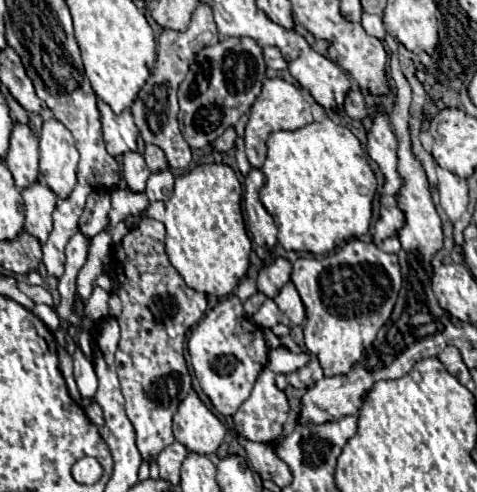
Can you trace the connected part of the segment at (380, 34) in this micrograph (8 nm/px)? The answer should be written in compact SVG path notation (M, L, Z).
M364 13L362 15L362 27L366 29L368 35L372 37L378 37L378 39L384 39L384 25L382 25L382 19L378 15L370 15L370 13Z

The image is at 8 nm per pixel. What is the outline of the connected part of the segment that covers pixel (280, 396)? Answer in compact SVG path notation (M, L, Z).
M264 367L262 373L258 375L256 383L254 383L254 389L250 393L250 397L240 405L240 409L234 413L234 431L244 437L244 439L250 439L250 441L260 441L260 443L274 443L278 441L278 437L282 435L282 429L284 429L284 423L286 423L286 417L288 417L288 399L284 395L284 391L280 391L274 383L274 371Z

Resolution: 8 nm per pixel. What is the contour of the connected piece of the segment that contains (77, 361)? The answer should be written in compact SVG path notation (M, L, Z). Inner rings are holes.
M80 349L74 351L74 379L76 379L76 385L82 393L82 397L92 399L96 393L98 379L94 373L94 365L84 357L84 353Z

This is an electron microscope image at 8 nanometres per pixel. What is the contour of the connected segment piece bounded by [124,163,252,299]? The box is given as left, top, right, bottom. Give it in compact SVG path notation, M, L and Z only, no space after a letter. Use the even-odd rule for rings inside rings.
M202 165L176 177L174 193L166 203L156 201L141 215L127 217L124 223L130 230L144 216L162 221L166 227L166 255L172 267L190 289L222 299L234 293L240 279L246 277L250 263L252 243L246 235L240 197L242 185L228 165Z

